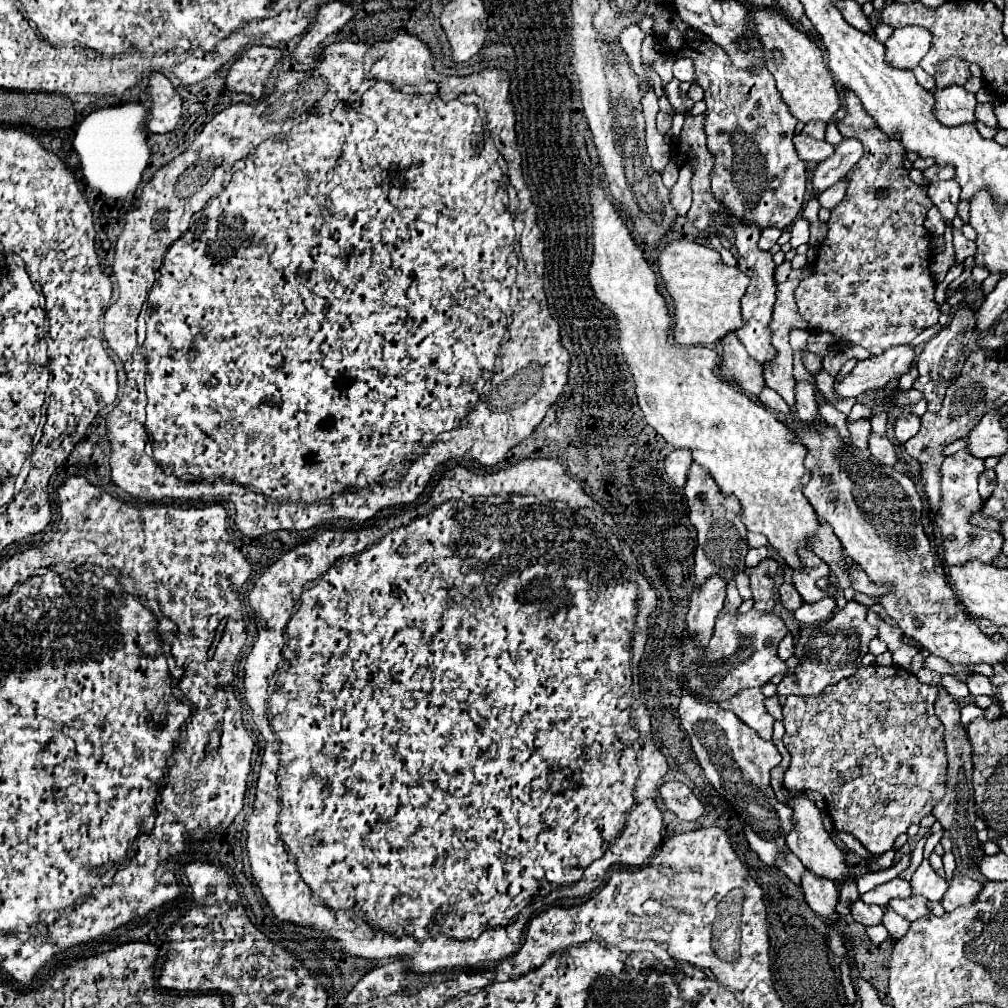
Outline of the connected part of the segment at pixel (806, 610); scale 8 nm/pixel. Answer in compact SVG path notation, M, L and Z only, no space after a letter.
M826 597L826 599L820 599L820 601L812 603L812 605L804 603L800 609L794 611L794 617L800 623L816 625L816 623L826 623L826 619L830 619L830 615L834 615L834 611L836 611L836 599Z

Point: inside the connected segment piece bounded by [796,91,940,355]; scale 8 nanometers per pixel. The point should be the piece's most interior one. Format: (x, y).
(870, 286)

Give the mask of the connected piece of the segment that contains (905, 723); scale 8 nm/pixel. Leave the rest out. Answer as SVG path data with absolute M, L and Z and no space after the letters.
M868 665L868 667L860 667L852 677L848 677L848 679L840 679L838 683L834 683L834 685L830 685L830 687L826 687L820 695L816 695L816 697L794 697L794 695L790 695L788 699L786 699L786 705L782 707L782 713L784 713L784 727L786 727L786 735L784 735L784 745L786 745L786 749L788 749L788 753L792 755L792 761L790 761L790 767L786 769L786 773L784 773L784 785L786 785L786 789L788 791L796 791L796 789L810 789L810 791L818 791L824 799L826 799L826 809L828 809L828 813L830 813L830 817L832 817L832 823L834 823L834 829L836 831L842 831L842 833L848 833L848 835L852 835L852 837L856 837L868 851L872 851L872 853L876 853L876 855L880 855L880 853L886 853L888 849L892 849L892 845L894 845L894 841L896 841L896 837L900 835L900 833L906 833L906 829L912 825L912 823L920 823L920 819L922 817L926 817L926 815L930 815L932 813L932 809L936 807L934 803L938 803L938 799L942 799L942 795L944 795L944 791L946 791L946 751L944 751L944 727L942 727L942 723L938 721L938 717L934 715L934 699L936 699L936 695L932 697L932 701L930 701L930 685L926 685L926 683L920 683L916 677L914 677L914 673L910 673L910 671L906 671L906 669L902 669L902 667L898 667L898 665L888 665L888 667L884 667L884 665Z

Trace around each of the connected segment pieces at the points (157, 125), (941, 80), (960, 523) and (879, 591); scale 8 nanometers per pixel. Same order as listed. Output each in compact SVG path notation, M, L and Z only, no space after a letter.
M162 73L150 75L150 117L148 129L152 133L172 131L182 117L182 97L172 87L172 81Z
M952 57L940 65L940 71L934 75L934 79L938 89L948 85L966 85L970 79L970 65L960 57Z
M960 449L954 455L948 455L942 463L942 505L934 517L938 525L938 533L944 545L944 561L948 565L962 565L970 559L978 559L982 563L992 563L994 557L1002 553L1002 535L994 531L986 531L978 525L972 525L972 517L980 511L982 499L978 495L978 475L984 471L984 459L970 455L970 451Z
M848 561L850 565L852 565L852 589L854 591L858 591L858 593L864 593L864 595L868 595L868 597L880 597L880 595L884 595L884 587L882 585L876 585L876 583L872 583L870 579L868 579L868 575L864 575L864 571L858 567L858 565L854 565L852 561Z

